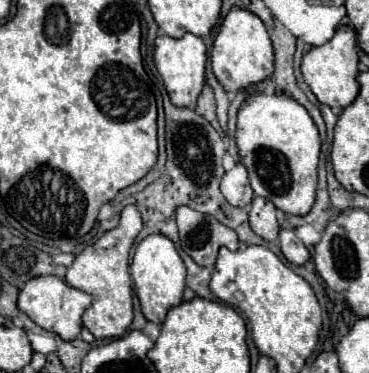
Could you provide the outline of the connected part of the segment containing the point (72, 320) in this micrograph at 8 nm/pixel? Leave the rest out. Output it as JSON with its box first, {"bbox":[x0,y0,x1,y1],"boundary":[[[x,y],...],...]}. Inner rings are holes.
{"bbox":[17,276,91,340],"boundary":[[[37,276],[33,280],[27,280],[25,286],[19,292],[19,300],[17,300],[19,310],[23,310],[37,326],[59,334],[63,340],[73,340],[81,328],[81,314],[85,312],[85,308],[91,306],[91,296],[87,292],[75,290],[71,286],[67,286],[63,280],[59,280],[57,276]]]}

